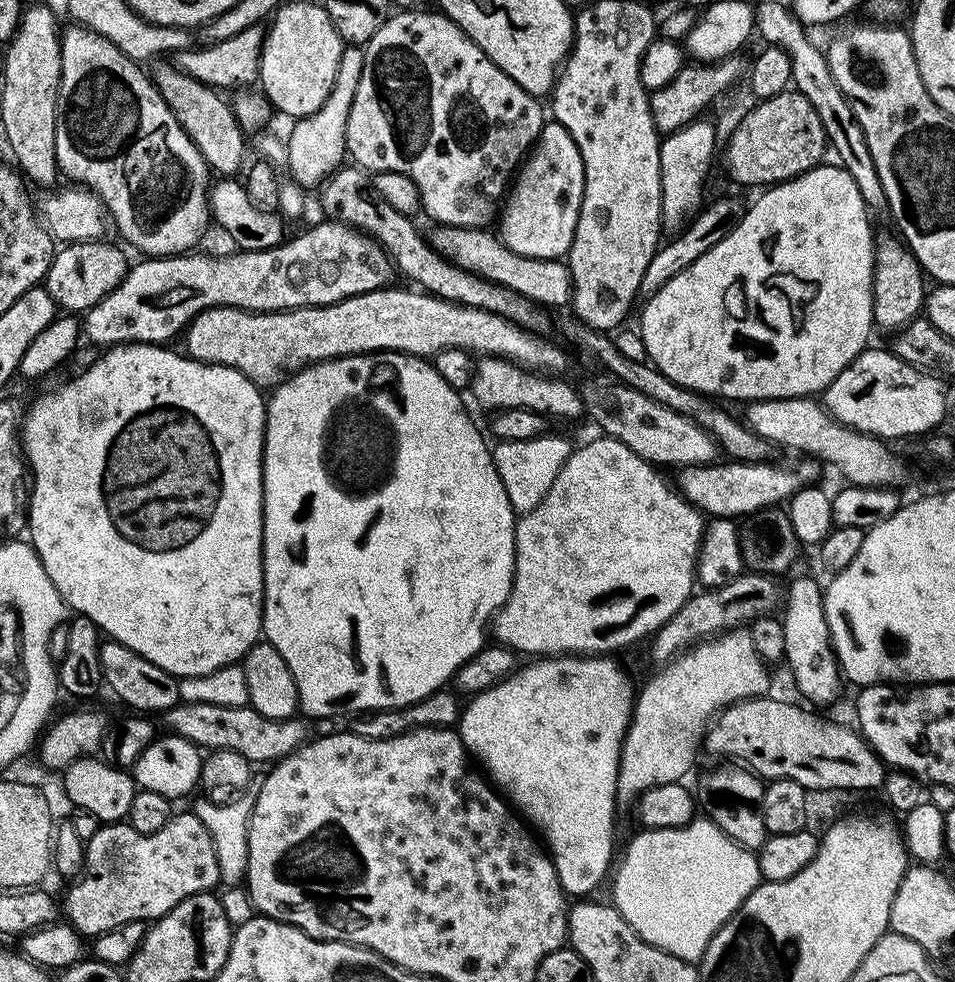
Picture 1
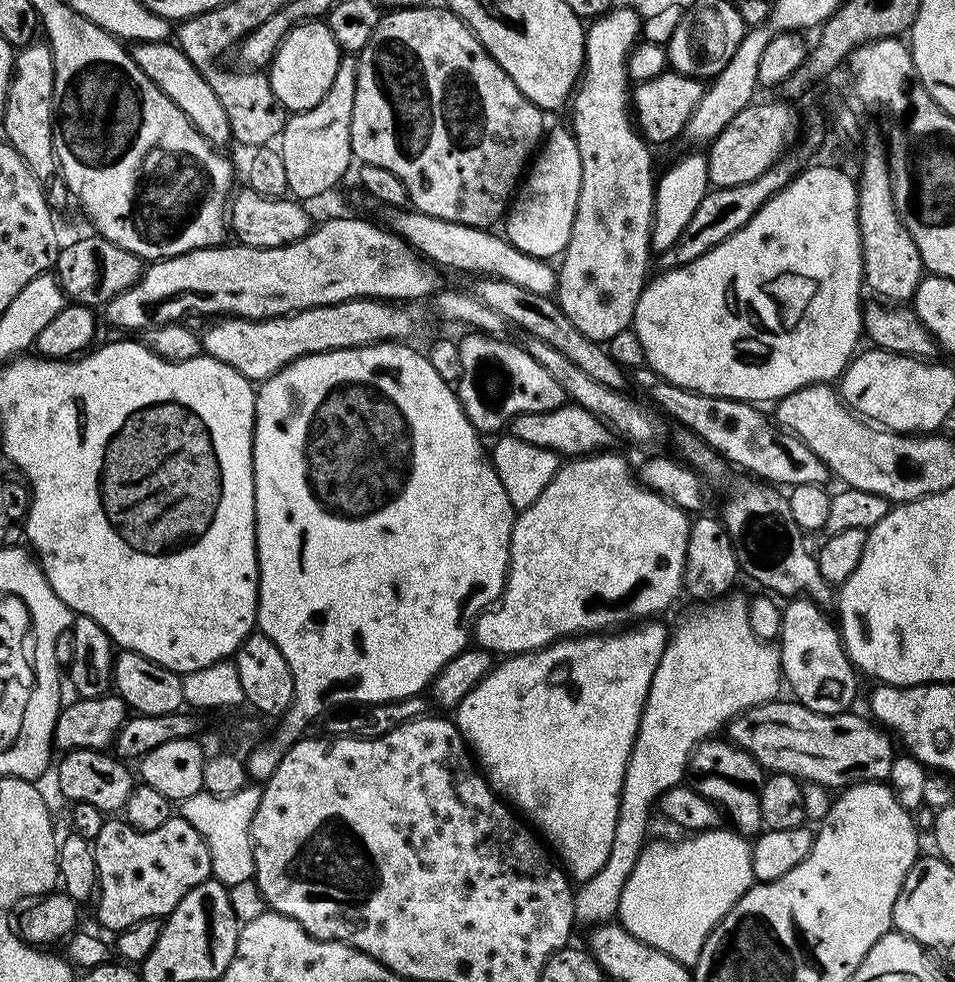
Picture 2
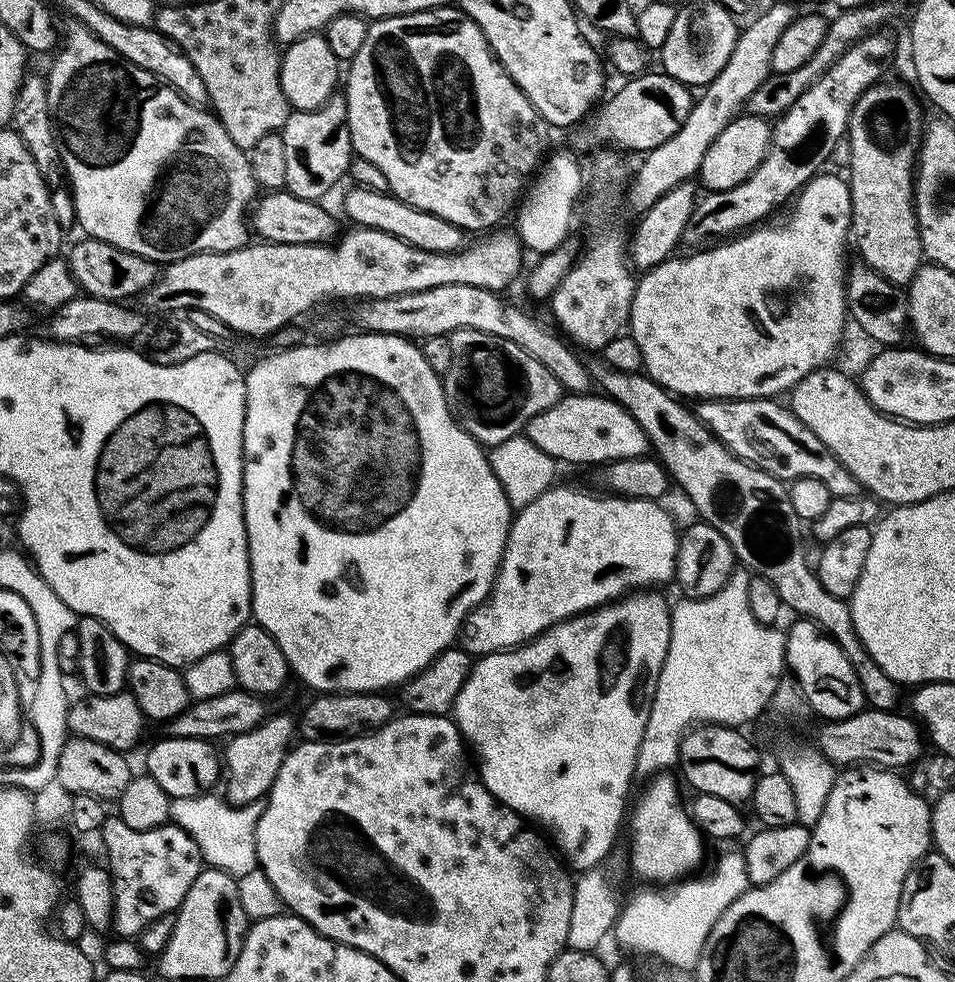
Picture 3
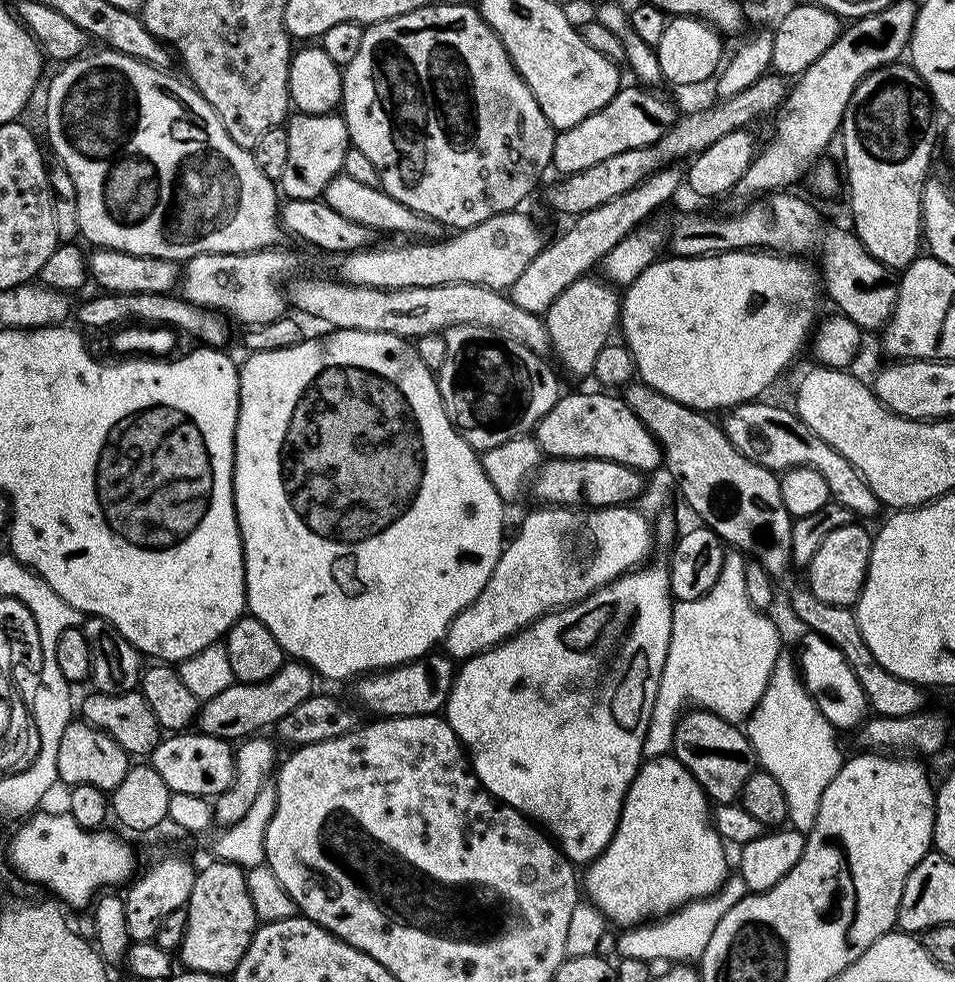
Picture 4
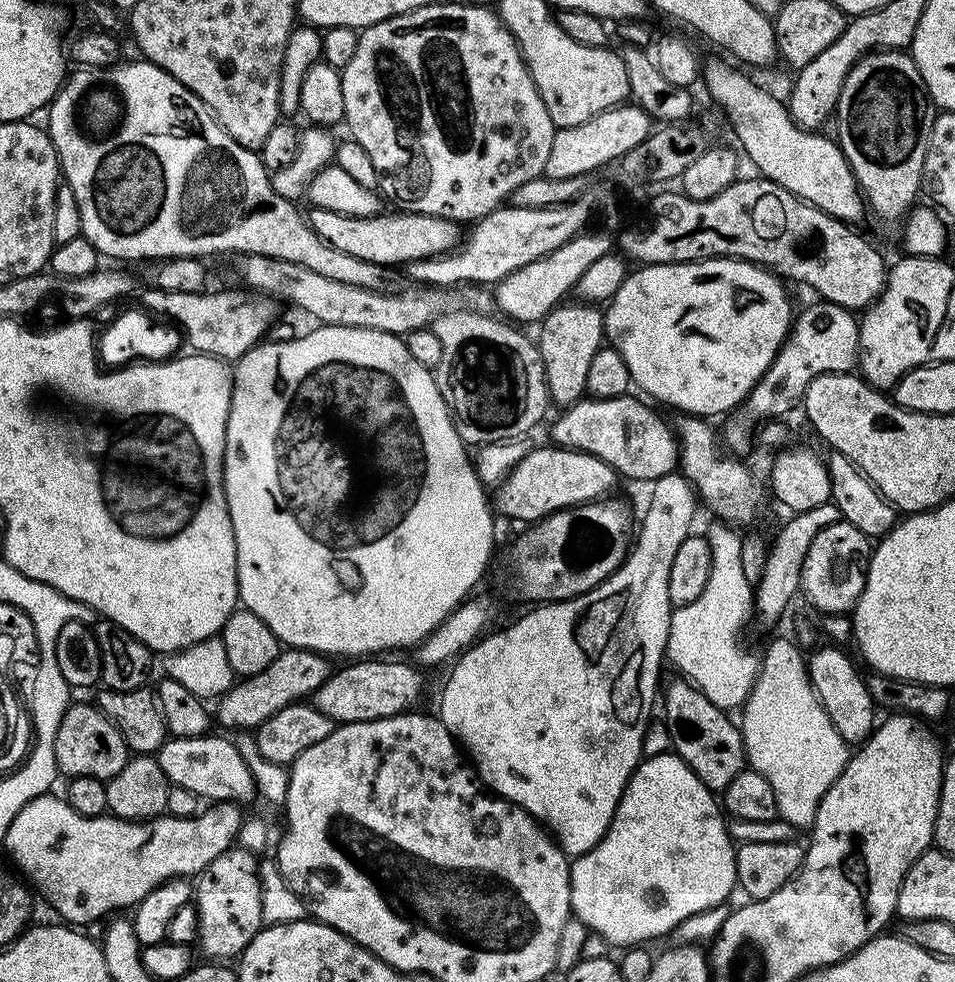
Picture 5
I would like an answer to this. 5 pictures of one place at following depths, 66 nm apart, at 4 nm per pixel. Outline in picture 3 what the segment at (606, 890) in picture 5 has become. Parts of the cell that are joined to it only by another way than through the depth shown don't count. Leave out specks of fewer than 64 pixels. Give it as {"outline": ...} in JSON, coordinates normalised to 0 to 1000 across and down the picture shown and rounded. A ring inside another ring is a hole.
{"outline":[[[692,788],[682,791],[675,797],[679,799],[675,800],[674,808],[667,813],[666,820],[665,815],[661,820],[660,834],[655,839],[655,868],[660,873],[661,891],[666,891],[670,896],[679,896],[674,898],[683,902],[699,902],[724,893],[730,887],[728,884],[737,876],[738,852],[725,835],[718,815],[716,819],[712,812],[713,799],[709,791],[705,790]]]}

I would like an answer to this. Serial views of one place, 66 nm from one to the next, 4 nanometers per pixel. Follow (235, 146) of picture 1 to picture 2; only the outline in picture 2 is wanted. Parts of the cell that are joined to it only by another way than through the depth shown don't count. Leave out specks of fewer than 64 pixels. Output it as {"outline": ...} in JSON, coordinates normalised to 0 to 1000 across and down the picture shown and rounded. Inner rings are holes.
{"outline":[[[166,41],[165,43],[139,44],[136,52],[140,63],[199,120],[199,124],[204,128],[213,138],[216,140],[224,149],[235,149],[230,147],[240,146],[243,143],[243,133],[241,132],[241,120],[237,120],[237,112],[232,112],[232,104],[228,104],[228,96],[220,92],[220,84],[216,84],[214,73],[195,59],[195,55],[188,49],[187,45],[177,43],[176,41]]]}

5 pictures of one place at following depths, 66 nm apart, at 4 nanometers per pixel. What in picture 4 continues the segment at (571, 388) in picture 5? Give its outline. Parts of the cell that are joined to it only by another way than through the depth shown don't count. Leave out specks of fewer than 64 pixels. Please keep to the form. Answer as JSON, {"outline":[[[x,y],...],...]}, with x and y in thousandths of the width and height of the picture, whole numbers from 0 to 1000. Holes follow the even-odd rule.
{"outline":[[[617,279],[593,291],[593,295],[588,295],[574,317],[569,319],[578,349],[578,363],[586,366],[587,373],[599,383],[620,383],[626,356],[642,345],[641,337],[644,339],[649,329],[650,298],[640,288],[622,282]]]}

